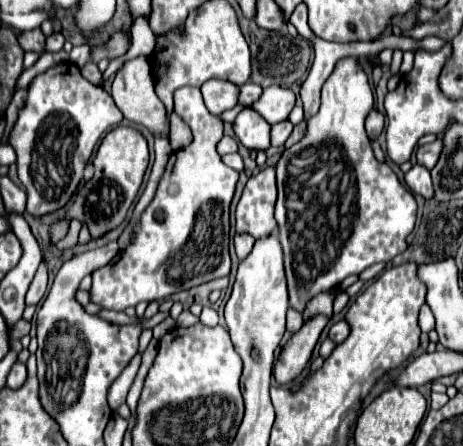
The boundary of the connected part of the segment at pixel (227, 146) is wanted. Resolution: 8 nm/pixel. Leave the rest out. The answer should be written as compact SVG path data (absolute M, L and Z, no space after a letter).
M224 136L224 138L218 142L218 154L224 156L224 154L230 154L230 152L238 152L238 142L236 142L236 138L232 138L232 136Z

